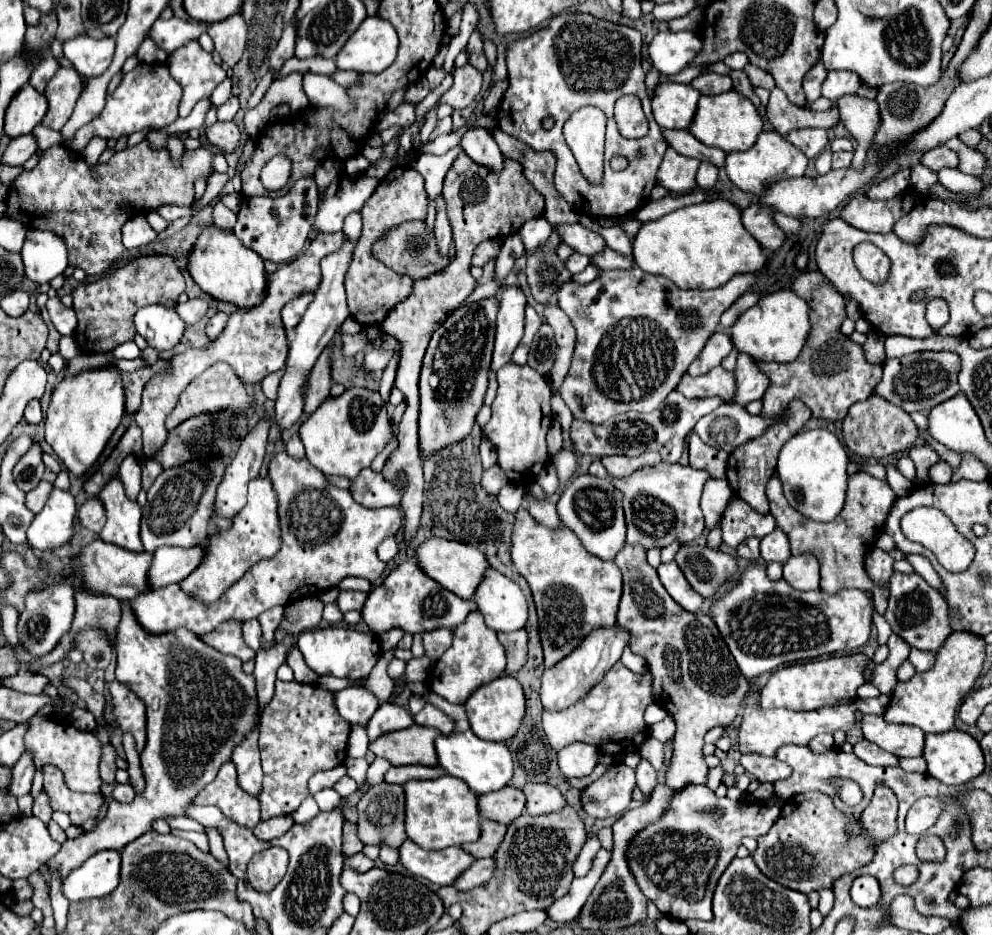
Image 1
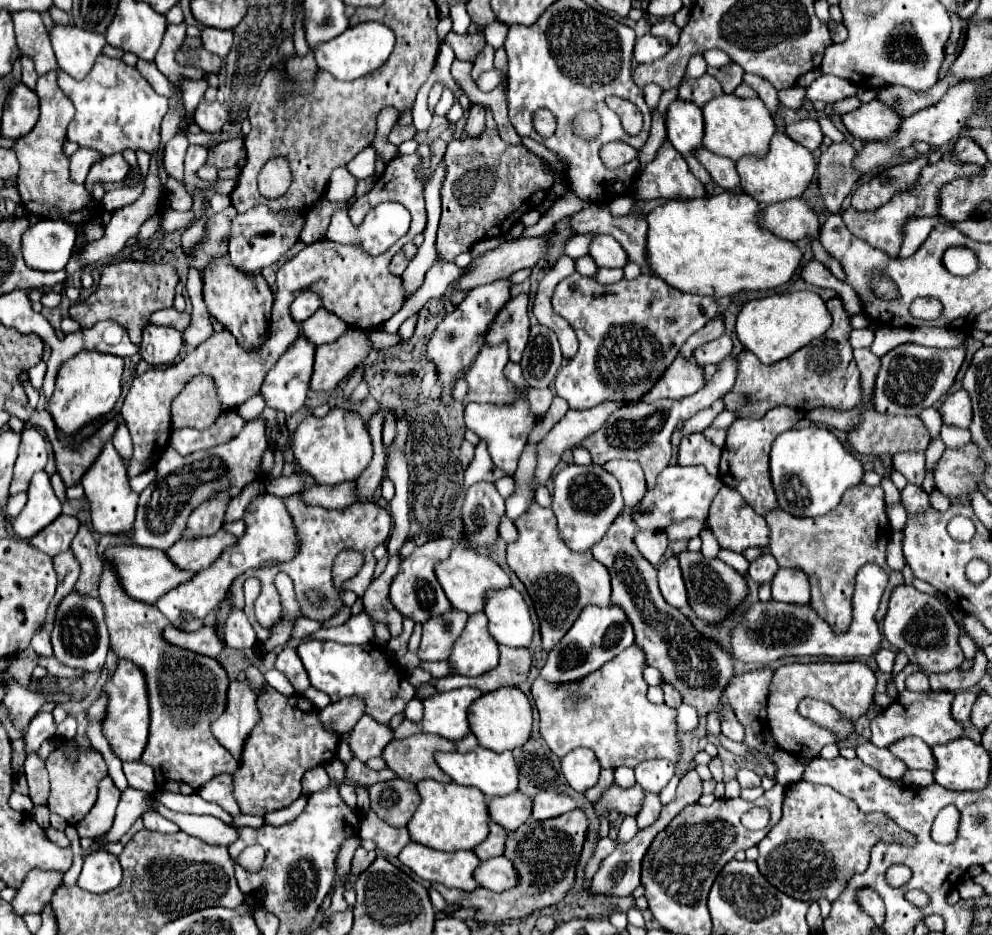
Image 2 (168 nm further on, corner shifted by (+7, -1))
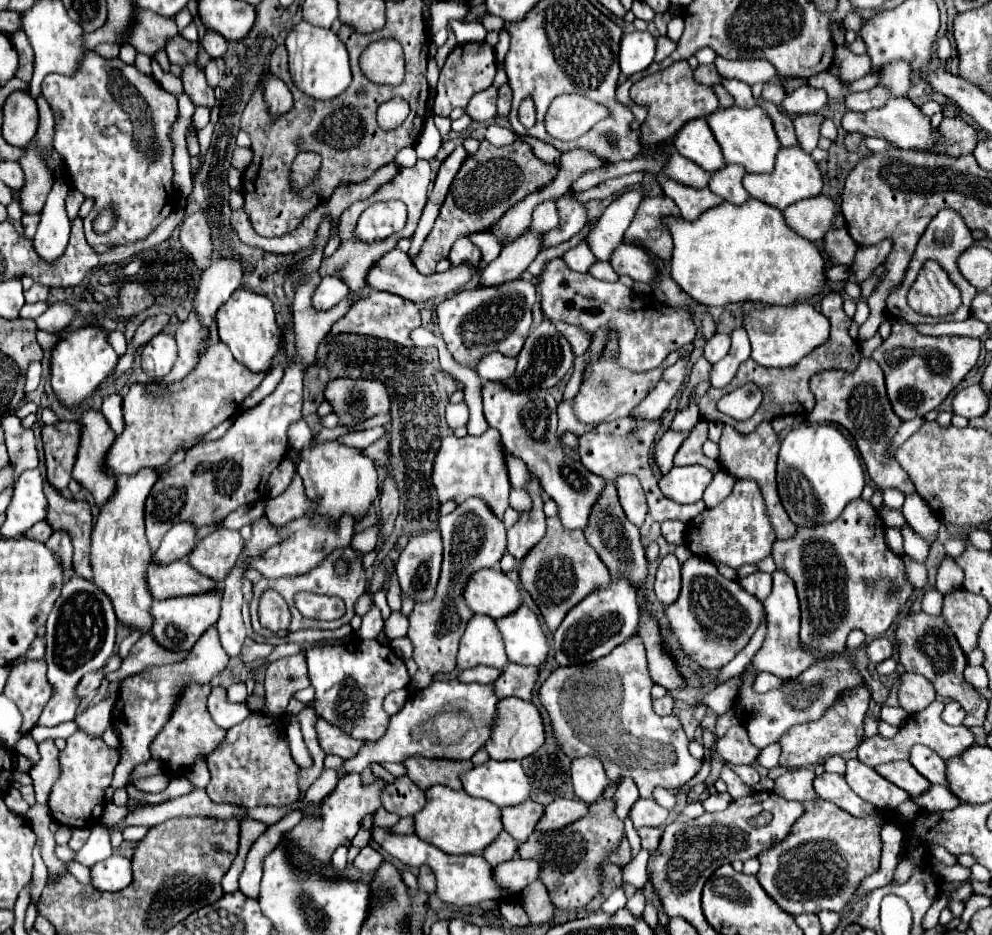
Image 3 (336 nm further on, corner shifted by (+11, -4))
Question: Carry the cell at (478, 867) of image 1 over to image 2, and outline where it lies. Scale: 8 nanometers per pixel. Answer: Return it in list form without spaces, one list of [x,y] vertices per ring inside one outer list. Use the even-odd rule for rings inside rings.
[[[504,855],[482,861],[482,865],[480,865],[480,869],[476,869],[474,877],[482,887],[496,891],[496,893],[516,887],[516,883],[518,883],[516,869],[512,867],[512,861],[506,859]]]

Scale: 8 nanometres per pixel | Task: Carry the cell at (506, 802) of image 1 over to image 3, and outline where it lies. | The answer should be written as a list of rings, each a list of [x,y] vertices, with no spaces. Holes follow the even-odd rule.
[[[526,800],[520,806],[502,808],[504,830],[512,834],[512,838],[516,838],[518,842],[524,842],[524,838],[528,838],[528,834],[534,832],[534,826],[540,820],[542,812],[544,812],[544,806],[532,800]]]

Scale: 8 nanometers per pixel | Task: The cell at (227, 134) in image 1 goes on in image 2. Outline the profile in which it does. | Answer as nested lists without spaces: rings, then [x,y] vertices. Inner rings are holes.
[[[202,99],[192,115],[192,121],[200,125],[202,131],[208,133],[220,133],[224,121],[226,121],[226,109],[218,101],[206,101]]]

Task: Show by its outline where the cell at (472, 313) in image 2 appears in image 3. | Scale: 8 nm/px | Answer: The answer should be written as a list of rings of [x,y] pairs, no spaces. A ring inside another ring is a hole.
[[[526,232],[514,242],[506,244],[496,260],[492,260],[480,274],[480,286],[500,286],[502,282],[510,282],[520,278],[520,274],[528,268],[528,264],[540,252],[540,234]]]

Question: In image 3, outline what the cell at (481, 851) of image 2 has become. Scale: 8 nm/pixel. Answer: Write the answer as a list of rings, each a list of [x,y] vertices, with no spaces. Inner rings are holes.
[[[500,832],[498,838],[482,852],[482,856],[486,858],[486,862],[490,866],[496,866],[500,862],[506,862],[506,860],[512,860],[516,856],[516,846],[518,842],[508,834],[508,832]]]

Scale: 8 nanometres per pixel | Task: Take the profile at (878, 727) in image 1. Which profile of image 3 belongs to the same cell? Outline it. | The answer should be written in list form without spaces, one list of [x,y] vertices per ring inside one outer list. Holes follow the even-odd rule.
[[[916,744],[916,746],[912,746],[908,760],[930,784],[944,784],[946,782],[944,760],[934,750]]]

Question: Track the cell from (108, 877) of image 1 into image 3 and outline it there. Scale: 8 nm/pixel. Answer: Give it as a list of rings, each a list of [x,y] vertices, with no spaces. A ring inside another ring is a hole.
[[[112,854],[110,858],[96,862],[90,868],[90,878],[92,878],[92,886],[100,892],[124,890],[132,882],[130,860],[120,854]]]

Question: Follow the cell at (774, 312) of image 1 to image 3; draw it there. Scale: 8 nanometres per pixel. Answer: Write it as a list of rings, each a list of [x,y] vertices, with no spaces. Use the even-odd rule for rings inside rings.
[[[796,302],[796,306],[764,306],[744,316],[742,324],[752,344],[752,360],[760,366],[786,368],[804,358],[810,350],[824,344],[830,334],[830,320],[818,312],[810,302]]]

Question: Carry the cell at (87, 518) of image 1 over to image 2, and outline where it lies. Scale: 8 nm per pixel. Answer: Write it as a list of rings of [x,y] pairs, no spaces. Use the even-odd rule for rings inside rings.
[[[58,515],[44,531],[40,531],[40,535],[32,537],[30,543],[48,553],[50,557],[58,555],[60,551],[68,551],[70,549],[70,541],[74,539],[76,531],[80,527],[80,521],[76,517],[70,515]]]

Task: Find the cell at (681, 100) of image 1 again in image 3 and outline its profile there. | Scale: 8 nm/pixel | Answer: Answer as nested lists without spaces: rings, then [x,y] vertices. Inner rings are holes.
[[[694,118],[692,122],[686,122],[674,134],[672,142],[674,142],[674,148],[678,150],[678,154],[696,162],[710,174],[724,166],[720,146],[716,146],[716,140],[712,138],[712,132],[704,118]]]

